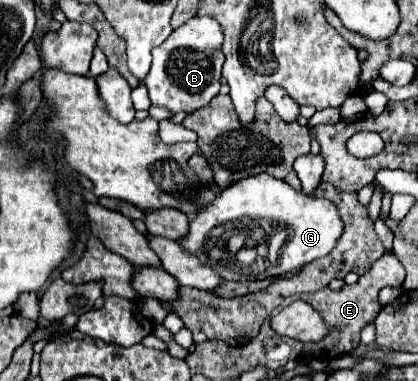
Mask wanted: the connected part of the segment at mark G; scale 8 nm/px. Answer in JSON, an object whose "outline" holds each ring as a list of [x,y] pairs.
{"outline":[[[254,174],[244,180],[234,182],[230,188],[224,188],[220,196],[216,196],[210,206],[200,208],[194,220],[190,220],[190,230],[188,234],[180,240],[180,246],[200,258],[202,263],[208,263],[209,259],[205,251],[205,241],[208,238],[208,232],[216,226],[234,222],[236,218],[248,218],[248,220],[274,220],[282,224],[288,230],[288,238],[284,246],[280,248],[280,256],[276,266],[268,268],[268,278],[290,272],[294,268],[306,266],[314,262],[316,258],[326,256],[338,236],[342,234],[342,220],[336,212],[336,206],[324,198],[312,198],[302,192],[296,192],[290,184],[284,180],[278,180],[274,176],[266,174]]]}

